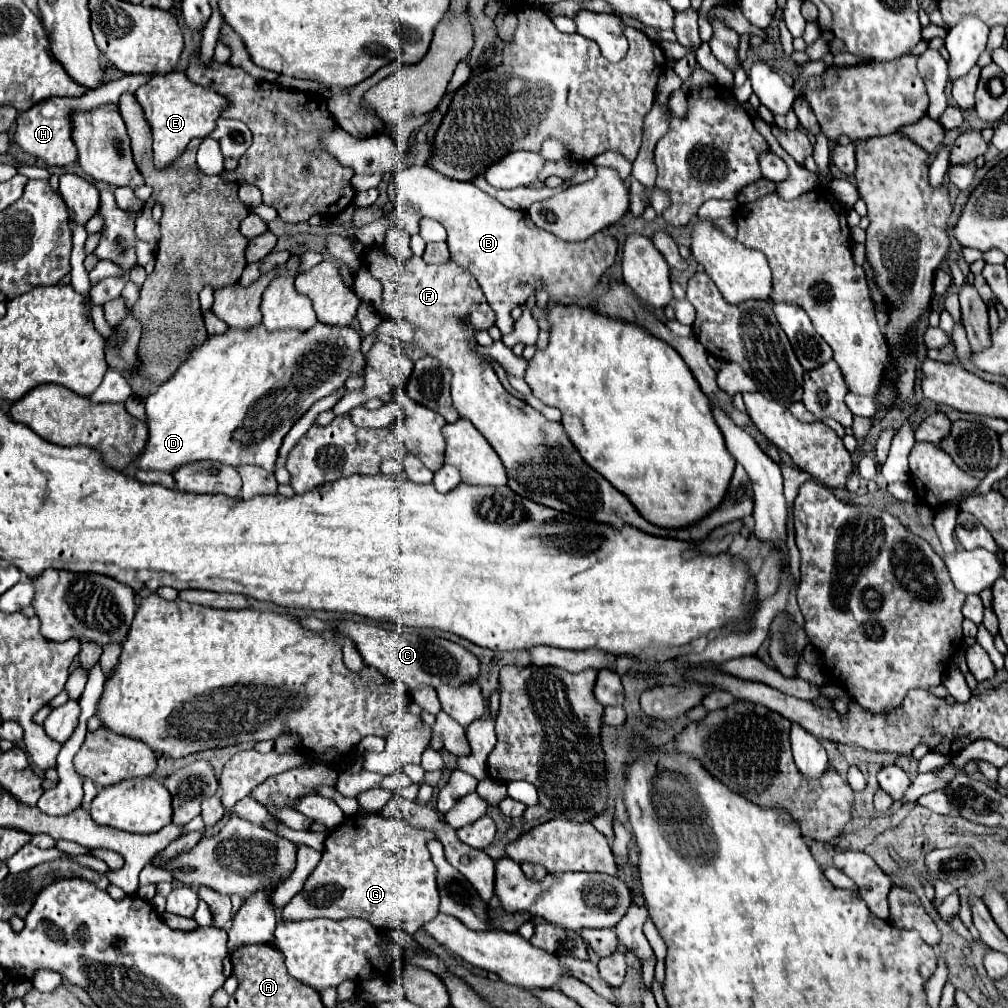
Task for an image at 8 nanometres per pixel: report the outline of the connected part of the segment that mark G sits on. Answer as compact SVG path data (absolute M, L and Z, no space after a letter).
M352 815L342 825L338 825L324 843L322 859L316 869L308 875L300 893L296 893L282 909L284 921L304 921L304 919L348 919L360 917L370 921L376 929L402 929L406 933L416 933L424 923L432 921L438 911L440 897L436 893L436 867L430 859L426 843L434 835L424 829L414 829L400 819L384 819L380 815Z

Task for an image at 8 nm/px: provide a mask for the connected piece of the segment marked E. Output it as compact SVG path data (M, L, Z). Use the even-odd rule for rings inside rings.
M176 71L150 77L150 81L136 91L136 97L152 127L154 163L158 169L170 165L186 149L190 139L208 137L208 133L214 129L216 119L230 105L230 99L226 95L210 87L194 85L184 73L176 73Z

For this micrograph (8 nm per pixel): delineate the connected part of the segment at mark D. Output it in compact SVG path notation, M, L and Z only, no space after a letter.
M316 321L316 327L310 327L308 331L268 331L262 323L260 327L254 327L252 331L240 331L240 329L232 329L228 327L224 333L220 335L208 335L204 339L204 343L200 347L196 347L188 359L182 363L182 367L178 367L172 373L172 379L168 379L166 383L162 383L156 393L152 393L150 397L146 397L146 413L148 413L148 429L150 429L150 439L142 451L142 455L134 461L136 469L144 469L144 471L166 471L172 473L176 467L190 463L190 461L200 461L200 459L216 459L222 461L226 465L242 465L242 463L252 463L252 465L260 465L266 471L274 471L274 463L278 457L278 449L282 445L284 435L292 429L292 425L322 397L334 393L336 389L340 389L346 379L350 375L362 375L364 365L366 365L366 357L364 353L360 353L360 331L354 327L328 327L326 323Z

